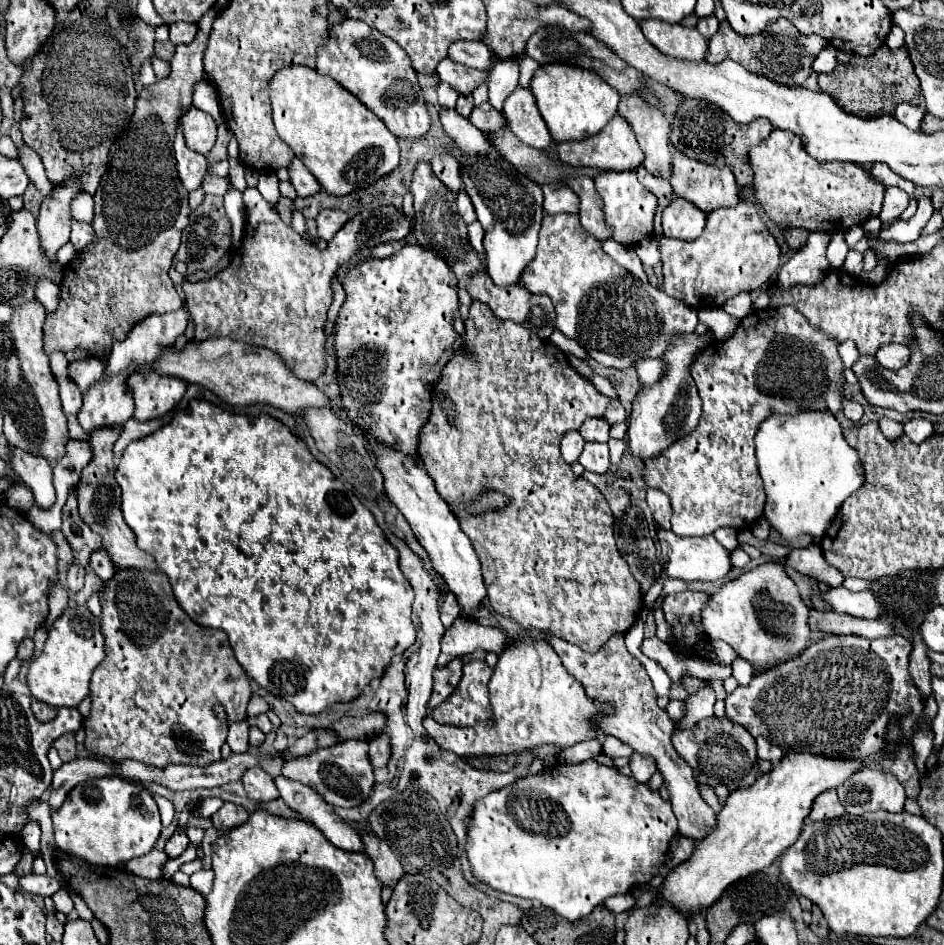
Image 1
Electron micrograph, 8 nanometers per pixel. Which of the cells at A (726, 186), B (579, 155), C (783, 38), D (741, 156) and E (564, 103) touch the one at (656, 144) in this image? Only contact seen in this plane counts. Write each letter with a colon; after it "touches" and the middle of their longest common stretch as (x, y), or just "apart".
A: touches (671, 163)
B: touches (634, 135)
C: apart
D: touches (669, 133)
E: touches (617, 104)

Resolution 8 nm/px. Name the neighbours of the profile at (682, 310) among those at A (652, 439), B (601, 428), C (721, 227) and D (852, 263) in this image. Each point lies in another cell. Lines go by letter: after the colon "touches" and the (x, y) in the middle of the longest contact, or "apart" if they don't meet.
A: touches (675, 339)
B: apart
C: touches (677, 299)
D: apart

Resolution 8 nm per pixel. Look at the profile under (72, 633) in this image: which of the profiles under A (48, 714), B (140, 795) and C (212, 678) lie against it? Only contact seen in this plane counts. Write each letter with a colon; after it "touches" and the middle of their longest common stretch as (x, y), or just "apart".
A: touches (44, 702)
B: apart
C: touches (102, 660)

